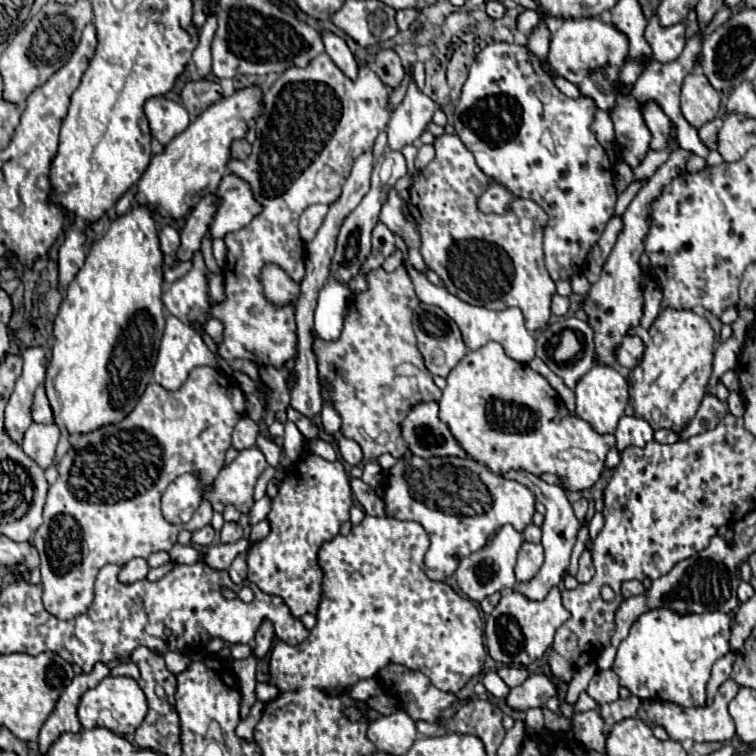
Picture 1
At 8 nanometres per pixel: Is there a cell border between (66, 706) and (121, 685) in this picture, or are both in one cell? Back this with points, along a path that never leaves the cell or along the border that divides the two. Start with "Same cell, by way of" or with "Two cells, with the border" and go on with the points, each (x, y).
Two cells, with the border (83, 728), (78, 718), (78, 706), (82, 696), (90, 688), (97, 686), (106, 676), (110, 675)

